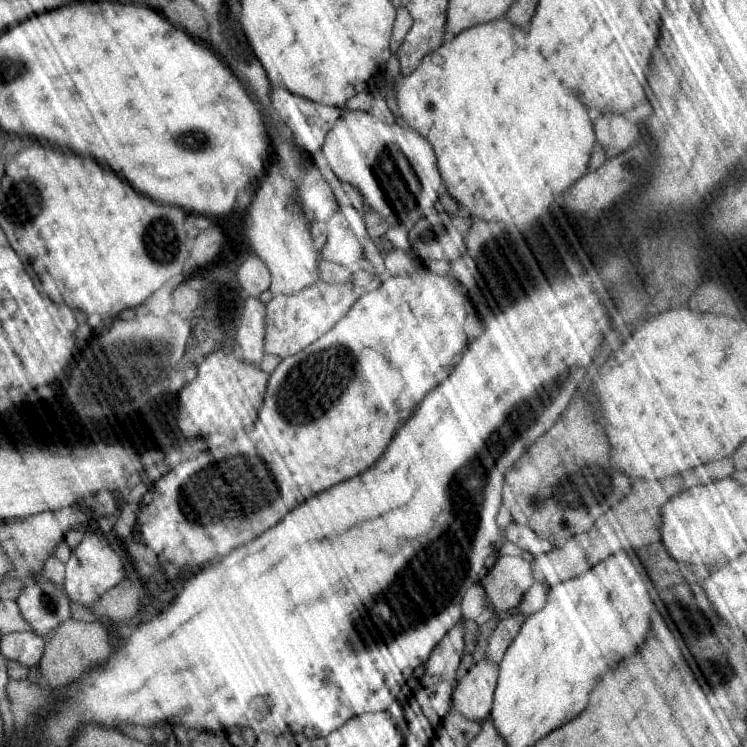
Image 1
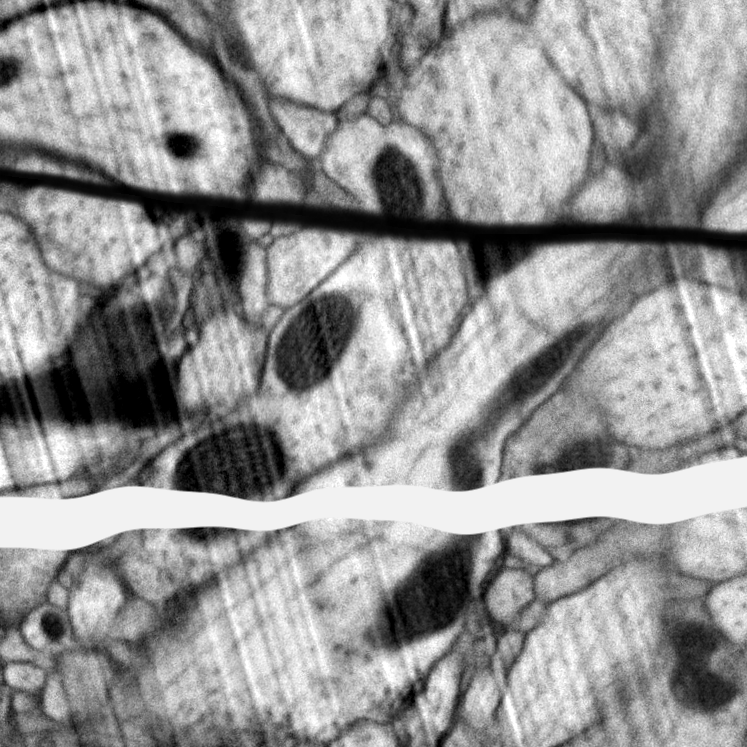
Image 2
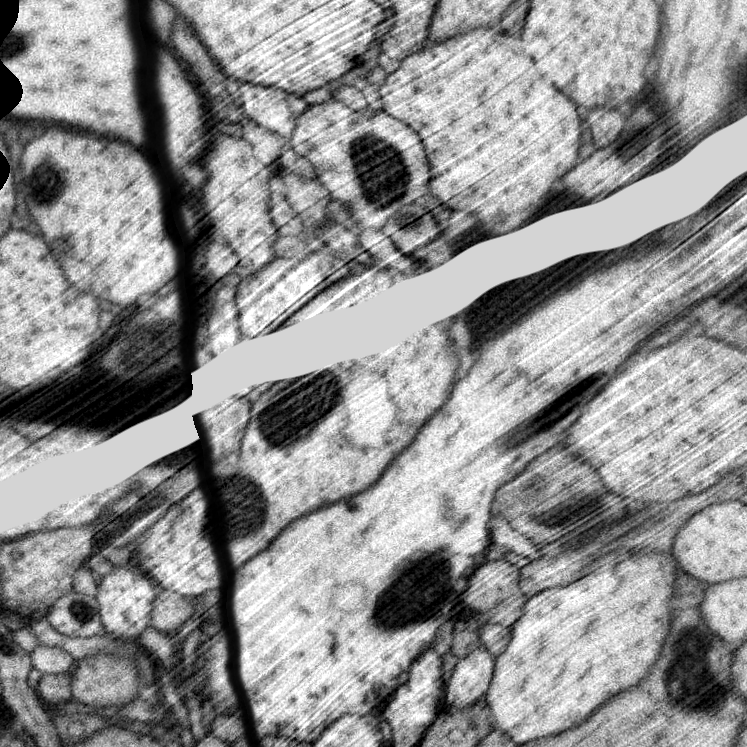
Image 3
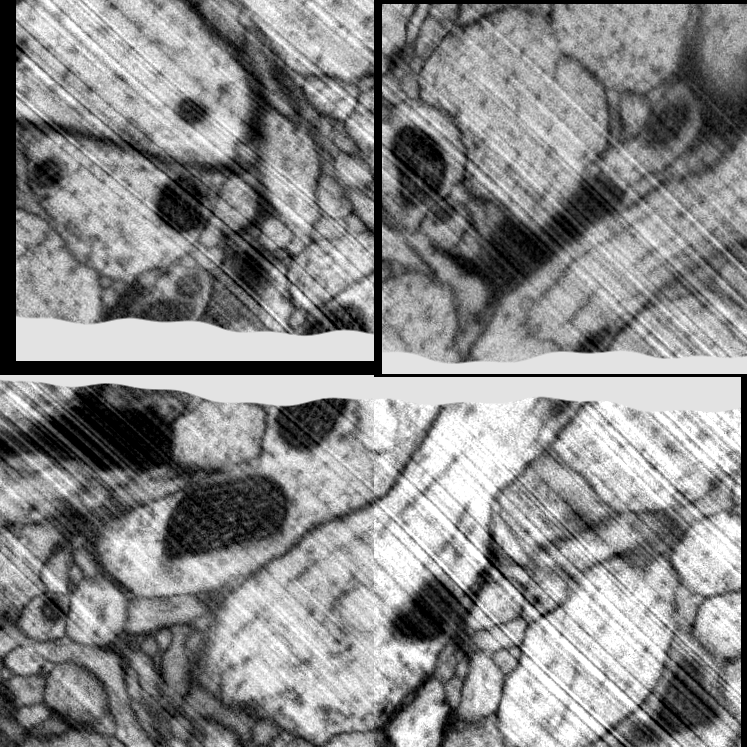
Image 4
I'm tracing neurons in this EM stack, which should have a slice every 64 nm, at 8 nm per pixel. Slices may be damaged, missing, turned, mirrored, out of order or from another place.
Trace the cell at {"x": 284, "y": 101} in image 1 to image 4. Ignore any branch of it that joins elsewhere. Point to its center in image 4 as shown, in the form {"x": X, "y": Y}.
{"x": 332, "y": 98}

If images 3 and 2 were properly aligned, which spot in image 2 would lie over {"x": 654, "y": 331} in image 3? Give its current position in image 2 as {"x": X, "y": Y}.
{"x": 649, "y": 275}

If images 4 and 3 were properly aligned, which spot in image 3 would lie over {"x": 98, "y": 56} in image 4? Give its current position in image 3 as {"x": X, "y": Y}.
{"x": 104, "y": 48}

